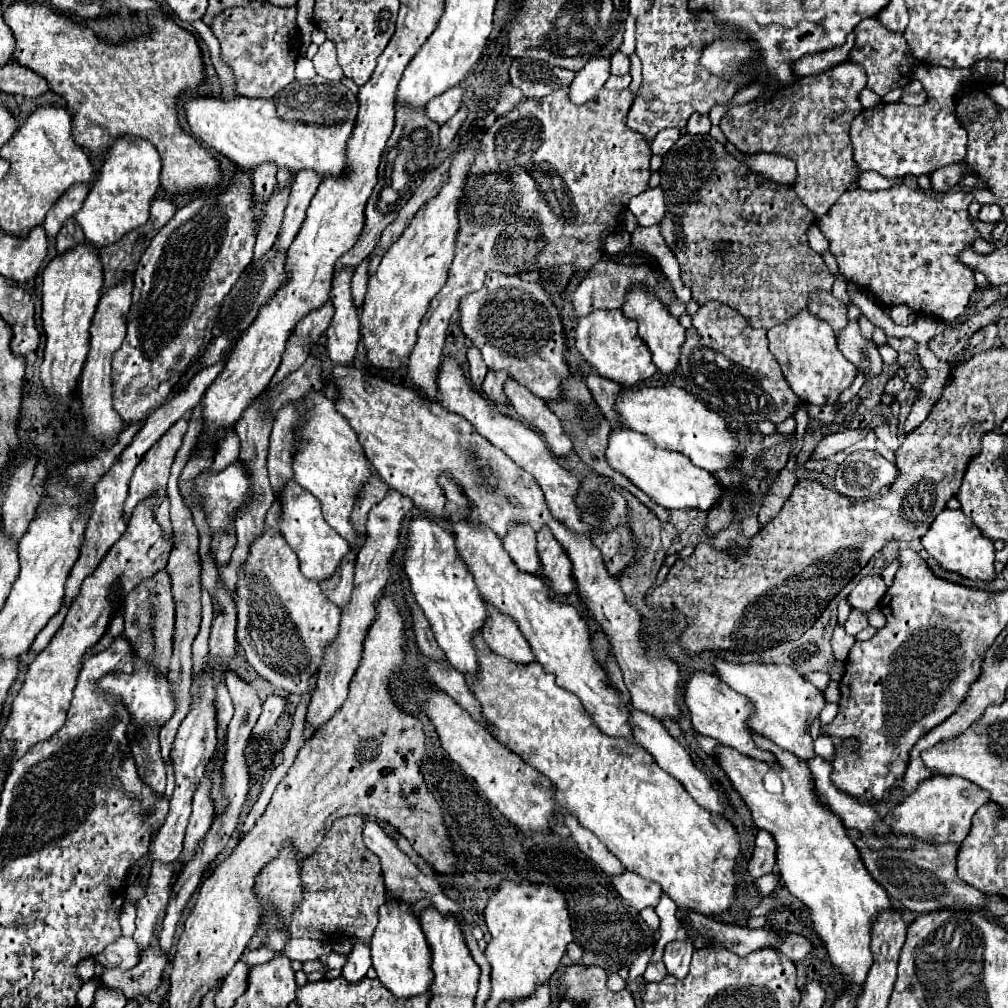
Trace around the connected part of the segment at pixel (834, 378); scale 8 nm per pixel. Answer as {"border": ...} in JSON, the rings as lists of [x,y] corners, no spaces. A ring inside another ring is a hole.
{"border":[[[802,310],[788,322],[768,330],[768,340],[770,352],[782,366],[784,378],[788,380],[790,388],[794,390],[796,396],[800,396],[808,404],[833,405],[844,392],[844,388],[848,388],[856,378],[856,368],[846,362],[846,358],[840,354],[836,346],[832,326],[808,314],[808,310]]]}

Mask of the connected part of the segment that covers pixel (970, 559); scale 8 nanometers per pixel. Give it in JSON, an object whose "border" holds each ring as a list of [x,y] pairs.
{"border":[[[942,510],[928,532],[922,538],[922,546],[932,554],[946,570],[960,572],[966,578],[992,580],[994,578],[994,542],[982,534],[982,530],[962,510]]]}

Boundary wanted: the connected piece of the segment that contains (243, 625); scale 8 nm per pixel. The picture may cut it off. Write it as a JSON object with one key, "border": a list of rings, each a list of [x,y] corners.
{"border":[[[266,528],[262,538],[254,542],[252,554],[240,572],[236,594],[236,640],[246,660],[262,678],[286,694],[312,696],[308,682],[318,674],[324,664],[326,648],[332,646],[338,636],[340,608],[332,606],[332,602],[320,594],[318,582],[302,576],[298,558],[282,534]]]}

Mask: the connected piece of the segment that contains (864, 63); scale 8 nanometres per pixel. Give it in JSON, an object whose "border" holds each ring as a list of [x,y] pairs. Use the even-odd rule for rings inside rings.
{"border":[[[870,16],[854,28],[854,34],[856,34],[856,42],[854,42],[854,48],[852,48],[848,60],[854,64],[860,64],[864,68],[866,78],[868,78],[866,86],[870,90],[884,96],[888,90],[904,86],[912,80],[912,70],[910,70],[912,66],[908,62],[910,48],[908,48],[908,42],[904,40],[902,32],[892,32],[880,22],[878,16]]]}

